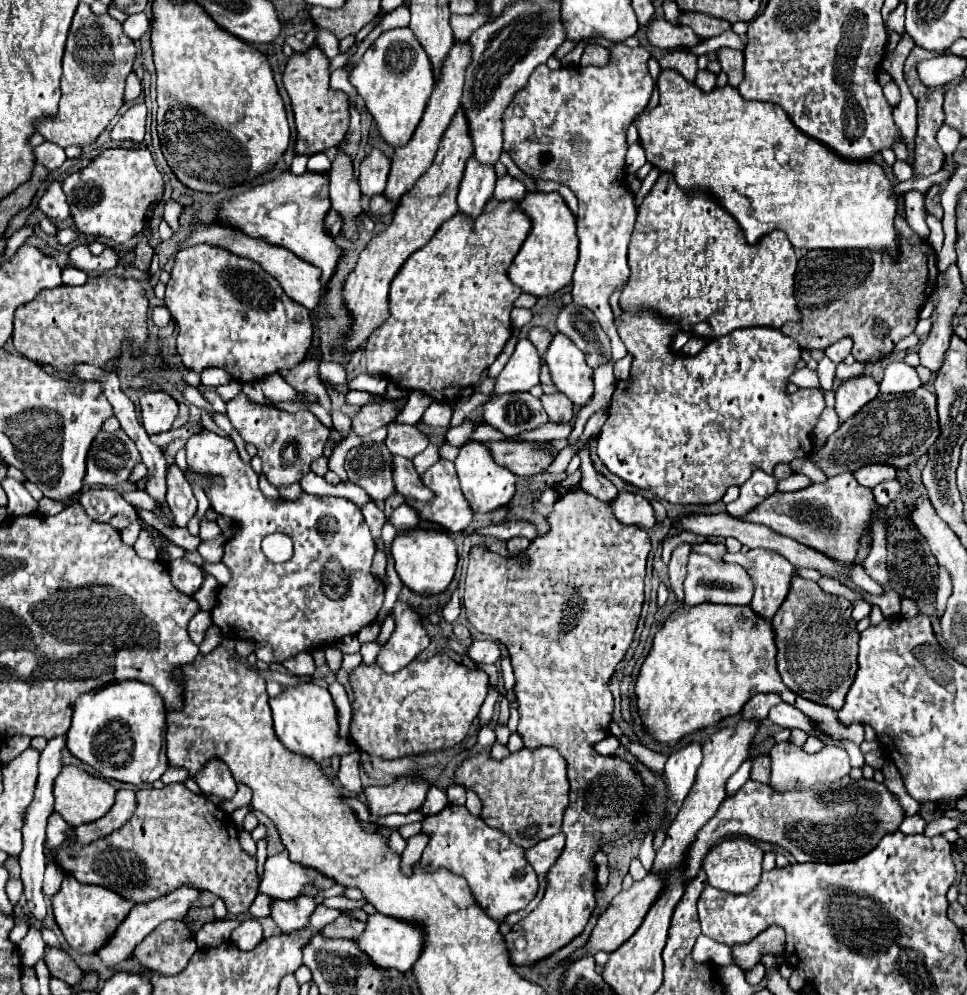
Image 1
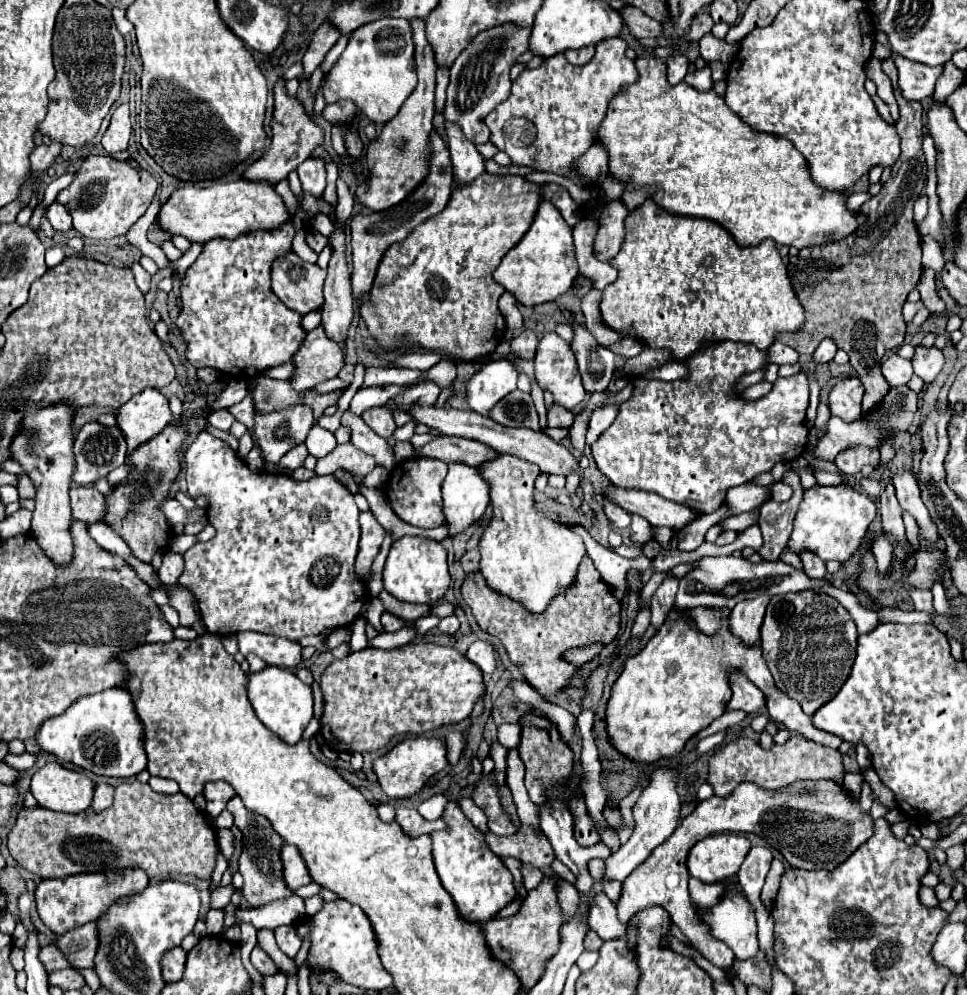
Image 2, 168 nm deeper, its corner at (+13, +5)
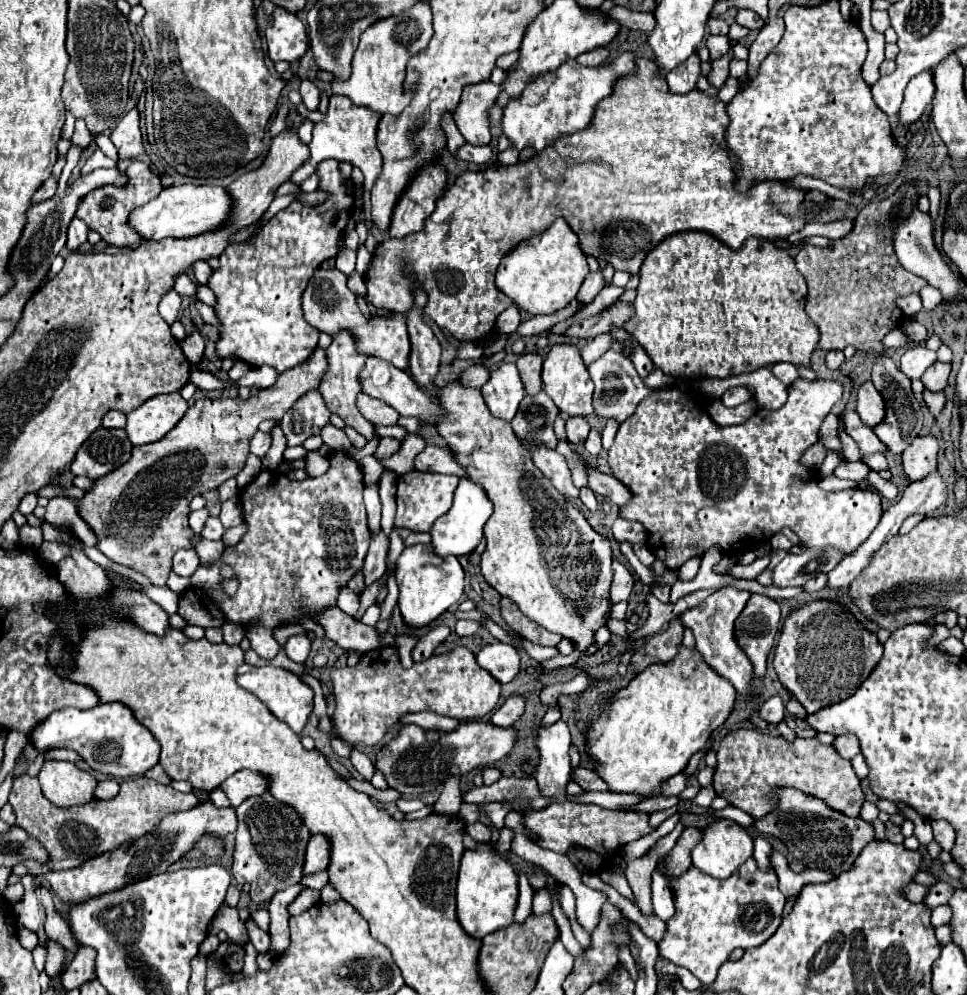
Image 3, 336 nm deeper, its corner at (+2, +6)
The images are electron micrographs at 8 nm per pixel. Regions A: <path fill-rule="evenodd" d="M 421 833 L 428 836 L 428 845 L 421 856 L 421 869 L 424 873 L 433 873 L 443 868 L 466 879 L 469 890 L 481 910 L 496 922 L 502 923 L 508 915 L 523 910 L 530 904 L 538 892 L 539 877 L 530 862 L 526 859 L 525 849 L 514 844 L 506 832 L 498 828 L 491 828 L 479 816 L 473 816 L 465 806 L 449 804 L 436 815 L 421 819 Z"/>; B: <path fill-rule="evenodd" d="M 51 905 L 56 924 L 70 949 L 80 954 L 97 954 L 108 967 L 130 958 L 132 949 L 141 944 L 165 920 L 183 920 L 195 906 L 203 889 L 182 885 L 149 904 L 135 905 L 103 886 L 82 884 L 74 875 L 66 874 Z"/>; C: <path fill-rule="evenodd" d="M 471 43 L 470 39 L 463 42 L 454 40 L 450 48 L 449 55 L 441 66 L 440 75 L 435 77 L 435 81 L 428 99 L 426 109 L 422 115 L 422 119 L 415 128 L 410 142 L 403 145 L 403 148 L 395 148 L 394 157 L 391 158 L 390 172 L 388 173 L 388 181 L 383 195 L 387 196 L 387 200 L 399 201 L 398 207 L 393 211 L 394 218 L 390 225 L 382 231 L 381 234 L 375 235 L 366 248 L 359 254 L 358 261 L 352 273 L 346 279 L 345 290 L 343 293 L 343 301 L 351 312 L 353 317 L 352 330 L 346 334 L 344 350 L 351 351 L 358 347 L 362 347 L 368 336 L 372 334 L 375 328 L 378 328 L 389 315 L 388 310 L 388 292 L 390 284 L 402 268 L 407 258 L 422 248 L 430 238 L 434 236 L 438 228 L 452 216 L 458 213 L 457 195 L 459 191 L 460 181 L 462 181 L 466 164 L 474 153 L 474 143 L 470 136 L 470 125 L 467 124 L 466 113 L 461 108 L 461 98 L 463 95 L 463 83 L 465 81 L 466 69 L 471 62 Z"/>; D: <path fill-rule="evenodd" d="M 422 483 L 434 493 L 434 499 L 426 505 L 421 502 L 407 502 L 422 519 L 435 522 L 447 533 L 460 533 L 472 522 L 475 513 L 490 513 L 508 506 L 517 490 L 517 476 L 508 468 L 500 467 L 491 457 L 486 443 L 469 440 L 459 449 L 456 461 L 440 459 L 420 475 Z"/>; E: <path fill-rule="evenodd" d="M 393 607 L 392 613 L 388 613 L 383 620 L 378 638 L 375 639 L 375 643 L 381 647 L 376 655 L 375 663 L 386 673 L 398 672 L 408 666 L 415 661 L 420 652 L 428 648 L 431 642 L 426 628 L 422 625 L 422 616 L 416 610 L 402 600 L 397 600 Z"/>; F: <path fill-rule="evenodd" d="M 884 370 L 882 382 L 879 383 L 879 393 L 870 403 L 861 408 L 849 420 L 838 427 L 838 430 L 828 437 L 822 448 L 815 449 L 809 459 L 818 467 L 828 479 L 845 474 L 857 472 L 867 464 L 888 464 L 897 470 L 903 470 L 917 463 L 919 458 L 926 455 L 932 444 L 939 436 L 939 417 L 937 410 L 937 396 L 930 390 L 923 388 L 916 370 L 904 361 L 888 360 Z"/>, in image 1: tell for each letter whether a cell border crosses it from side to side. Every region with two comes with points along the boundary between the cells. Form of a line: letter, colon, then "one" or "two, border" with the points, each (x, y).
A: one
B: two, border (134, 904), (113, 934), (97, 950), (97, 953)
C: two, border (460, 107), (453, 114), (442, 132), (435, 155), (428, 169), (399, 200)
D: two, border (455, 461), (454, 468), (462, 494), (475, 512)
E: two, border (392, 613), (393, 630), (381, 647)
F: two, border (921, 387), (908, 392), (879, 393)

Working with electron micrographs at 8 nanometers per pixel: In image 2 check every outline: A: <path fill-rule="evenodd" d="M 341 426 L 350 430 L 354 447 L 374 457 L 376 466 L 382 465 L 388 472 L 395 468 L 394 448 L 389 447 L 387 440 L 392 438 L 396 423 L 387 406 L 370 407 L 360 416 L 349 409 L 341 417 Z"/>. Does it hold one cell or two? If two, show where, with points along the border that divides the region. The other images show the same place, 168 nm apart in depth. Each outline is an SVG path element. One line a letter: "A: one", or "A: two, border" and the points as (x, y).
A: two, border (360, 415), (362, 420), (372, 430), (386, 440)

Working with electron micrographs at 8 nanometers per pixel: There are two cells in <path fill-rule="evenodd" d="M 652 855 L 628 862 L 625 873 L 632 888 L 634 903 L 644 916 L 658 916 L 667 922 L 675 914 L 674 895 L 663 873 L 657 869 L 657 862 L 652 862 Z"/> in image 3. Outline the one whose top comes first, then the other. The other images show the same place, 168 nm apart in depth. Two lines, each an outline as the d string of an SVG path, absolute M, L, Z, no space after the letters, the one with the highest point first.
M648 855L647 857L637 858L628 862L625 873L634 895L633 904L638 906L638 910L644 916L652 916L654 914L650 885L652 884L652 872L655 870L657 862L656 860L652 862L651 856Z
M654 868L652 872L652 884L650 885L650 890L652 892L652 910L654 910L654 915L658 918L667 922L667 920L675 914L674 907L674 895L672 894L671 887L668 886L663 873Z

